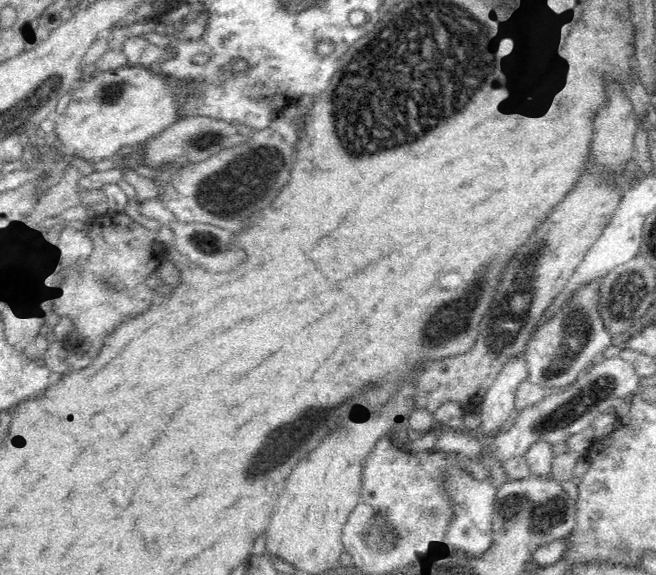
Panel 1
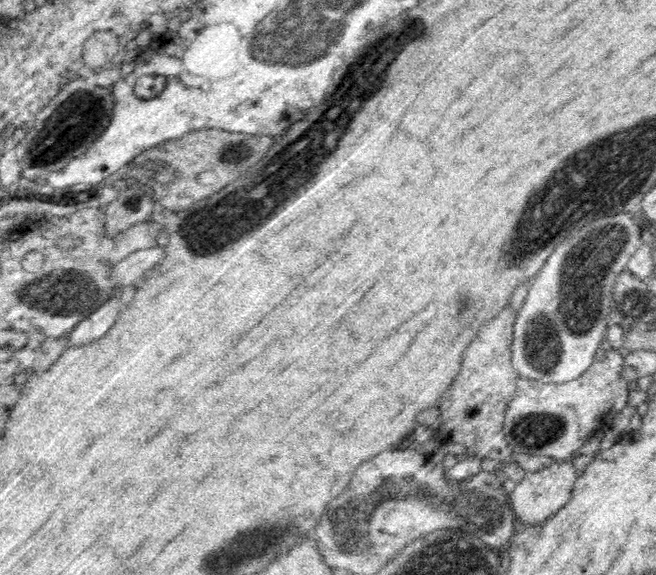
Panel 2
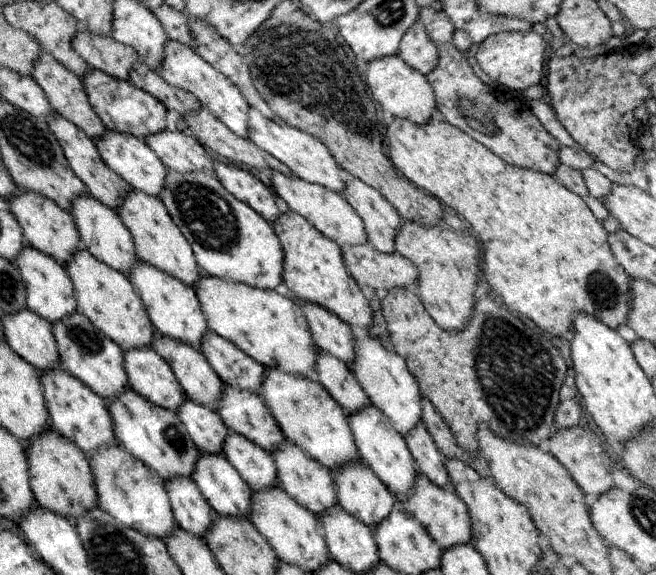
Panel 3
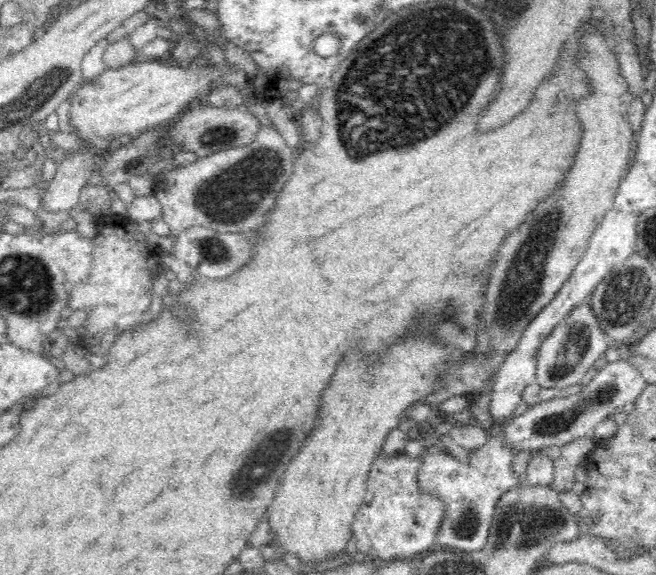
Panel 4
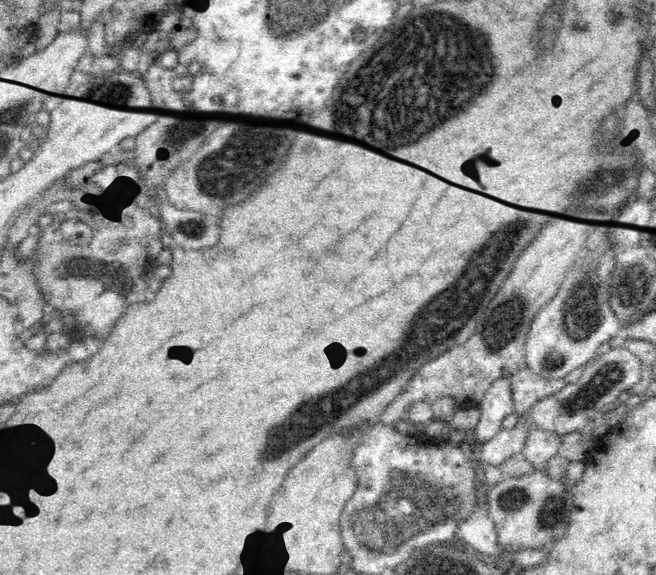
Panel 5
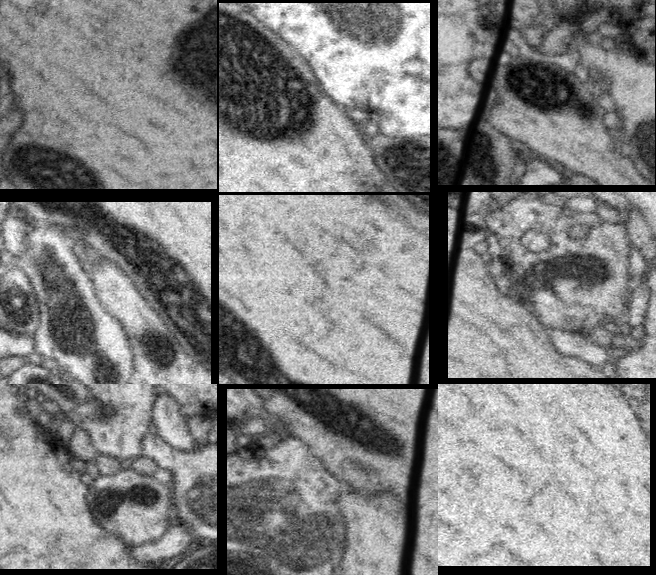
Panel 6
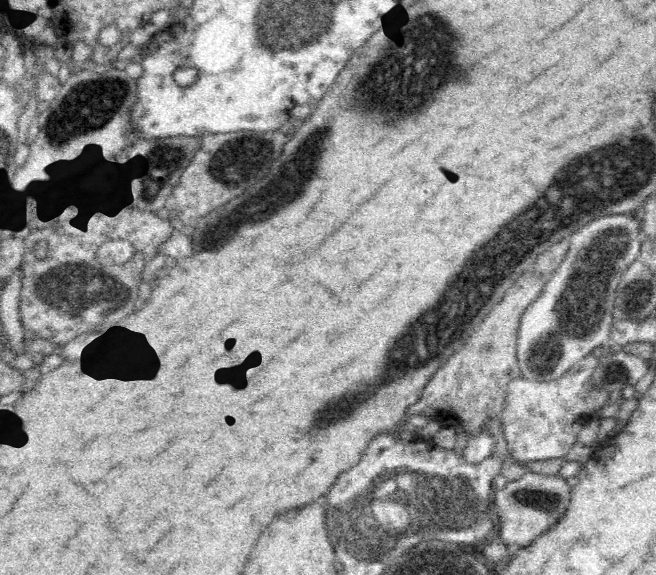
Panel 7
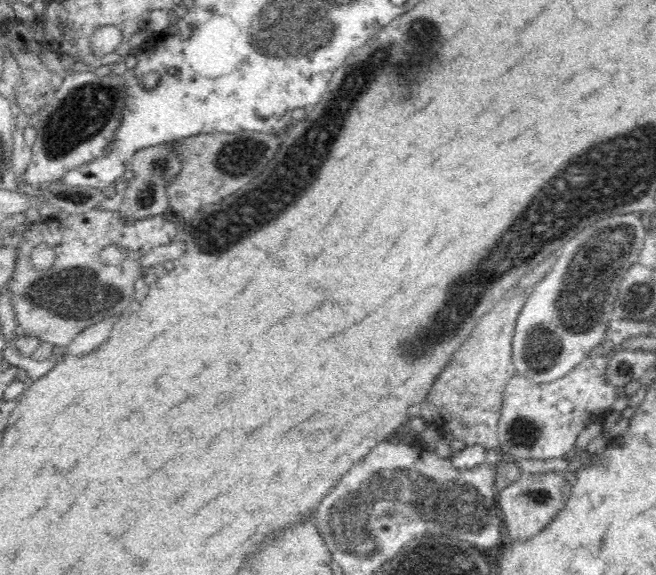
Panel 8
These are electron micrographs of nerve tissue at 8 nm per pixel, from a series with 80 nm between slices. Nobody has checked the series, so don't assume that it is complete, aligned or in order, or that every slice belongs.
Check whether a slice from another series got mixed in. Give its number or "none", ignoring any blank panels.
3

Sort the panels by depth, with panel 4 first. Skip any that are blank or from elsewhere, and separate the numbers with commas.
4, 1, 5, 6, 7, 8, 2

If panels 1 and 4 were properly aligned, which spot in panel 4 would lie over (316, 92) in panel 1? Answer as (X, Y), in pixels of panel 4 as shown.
(317, 91)

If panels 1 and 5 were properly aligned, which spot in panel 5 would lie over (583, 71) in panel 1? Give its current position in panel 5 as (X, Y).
(578, 74)

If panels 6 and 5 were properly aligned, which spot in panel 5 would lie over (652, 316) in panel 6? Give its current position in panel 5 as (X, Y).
(2, 320)

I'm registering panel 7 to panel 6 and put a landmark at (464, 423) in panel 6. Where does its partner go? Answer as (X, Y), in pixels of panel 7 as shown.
(169, 436)

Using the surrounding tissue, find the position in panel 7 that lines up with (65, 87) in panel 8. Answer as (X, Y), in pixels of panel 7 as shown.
(65, 87)

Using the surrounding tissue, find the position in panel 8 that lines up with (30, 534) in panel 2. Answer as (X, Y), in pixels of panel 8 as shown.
(33, 526)

